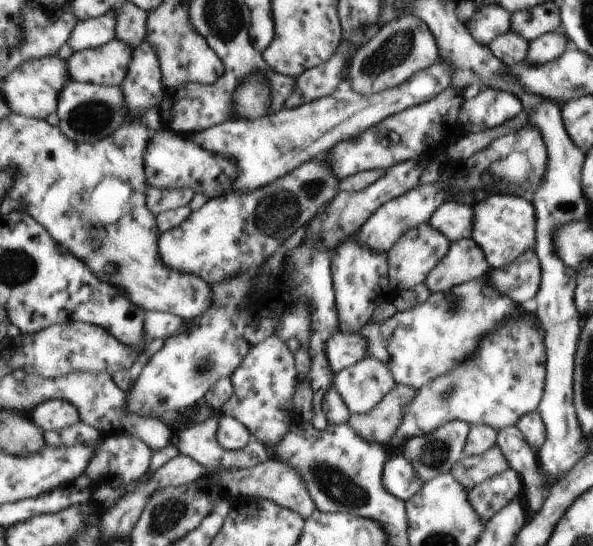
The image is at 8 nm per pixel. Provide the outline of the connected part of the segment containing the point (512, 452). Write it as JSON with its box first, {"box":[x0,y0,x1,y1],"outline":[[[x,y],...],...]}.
{"box":[497,425,549,514],"outline":[[[516,425],[504,427],[497,433],[497,447],[508,461],[508,467],[520,477],[520,495],[525,498],[532,514],[538,512],[548,497],[549,479],[541,471],[536,451],[525,441]]]}

